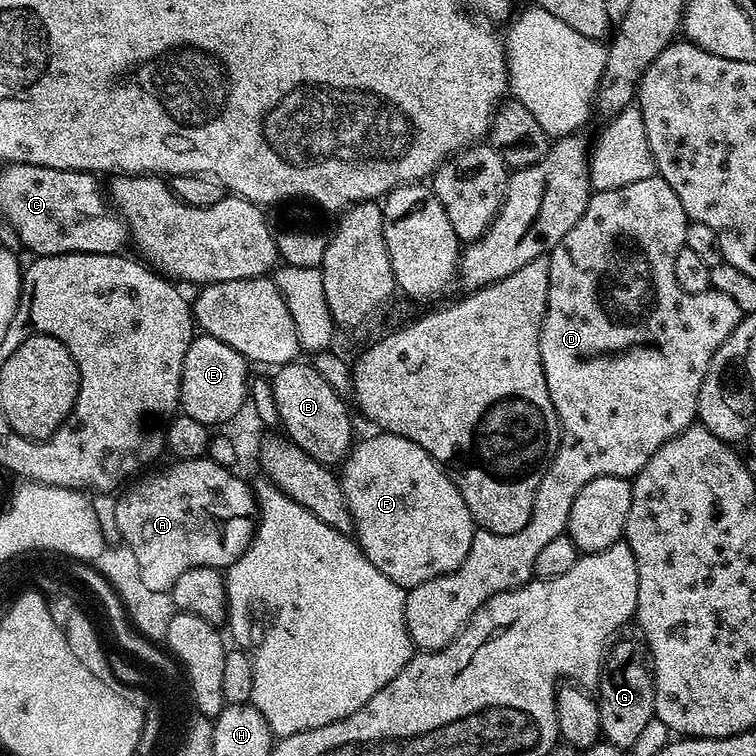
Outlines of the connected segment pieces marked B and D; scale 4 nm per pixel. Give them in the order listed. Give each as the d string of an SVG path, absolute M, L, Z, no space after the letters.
M300 363L279 365L276 376L271 377L280 424L287 439L293 440L307 456L329 466L339 465L354 443L345 397L337 394L311 363Z
M657 174L650 178L642 178L642 182L630 182L630 186L622 186L618 190L593 191L592 196L588 199L588 208L582 214L582 218L578 218L578 222L574 222L574 230L570 230L570 234L566 234L566 238L562 238L562 242L558 242L558 246L554 246L548 253L550 286L546 298L546 314L542 318L542 330L540 331L540 353L542 354L542 370L546 376L546 390L550 390L550 402L554 402L554 410L560 419L560 445L536 491L530 522L526 522L526 526L522 526L522 530L518 530L514 534L476 531L474 542L470 546L470 554L466 554L462 566L458 566L458 570L454 570L450 574L442 574L438 578L430 578L430 582L422 582L418 586L407 589L404 598L406 630L417 649L436 652L439 648L446 647L491 596L499 592L509 592L511 588L520 588L533 579L532 571L538 554L552 539L565 535L570 506L574 506L574 498L578 498L578 490L582 490L582 486L586 486L586 482L603 476L635 477L636 473L644 469L646 462L650 462L652 455L667 440L677 436L683 428L687 428L697 419L696 403L700 387L706 378L706 370L710 366L718 346L722 346L722 342L726 342L726 338L730 338L732 331L739 326L742 313L738 302L734 302L734 298L726 298L726 294L715 290L702 294L686 294L686 290L682 290L682 286L678 286L678 278L674 278L674 258L678 258L678 250L684 247L689 223L688 215L682 210L682 202L678 202L678 194L674 194L674 190L670 190L667 182Z

